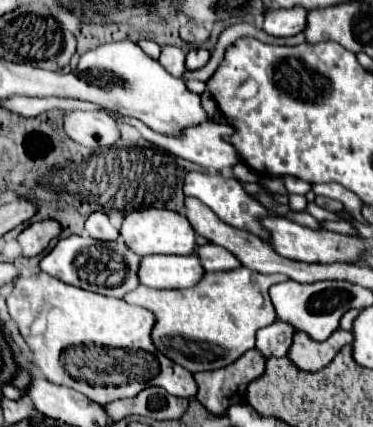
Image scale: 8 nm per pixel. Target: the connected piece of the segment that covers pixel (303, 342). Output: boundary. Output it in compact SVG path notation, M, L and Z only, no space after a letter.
M340 328L324 342L312 342L308 334L296 332L294 344L290 348L290 360L302 370L320 370L326 364L330 364L332 358L346 344L352 344L352 332L346 332Z

